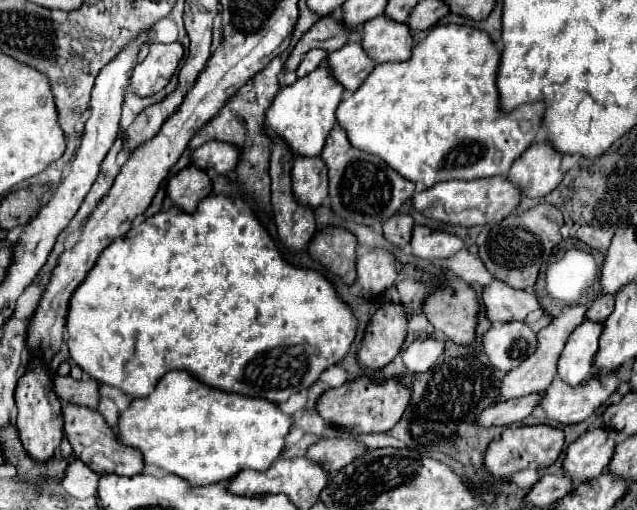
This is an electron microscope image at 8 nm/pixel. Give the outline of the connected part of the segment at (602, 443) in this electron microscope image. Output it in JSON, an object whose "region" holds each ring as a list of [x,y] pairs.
{"region":[[[592,428],[568,446],[562,462],[564,476],[572,482],[586,482],[604,472],[616,446],[616,432],[606,428]]]}

